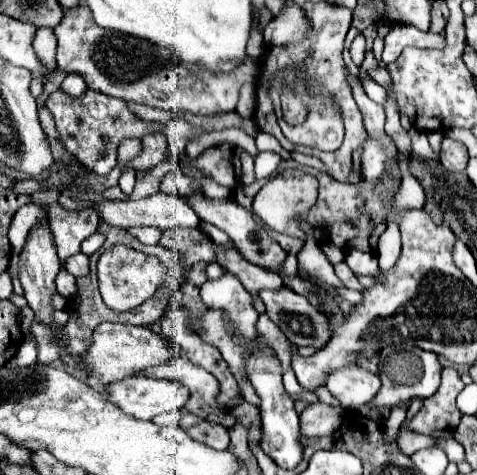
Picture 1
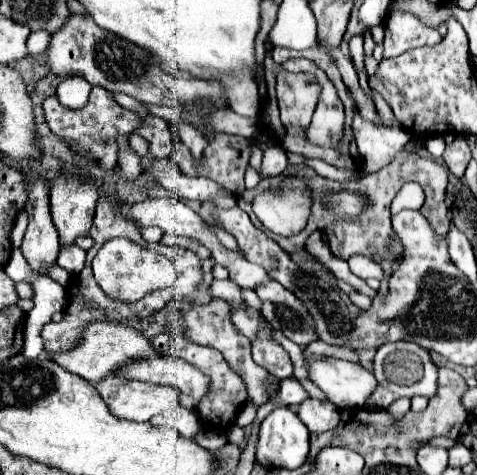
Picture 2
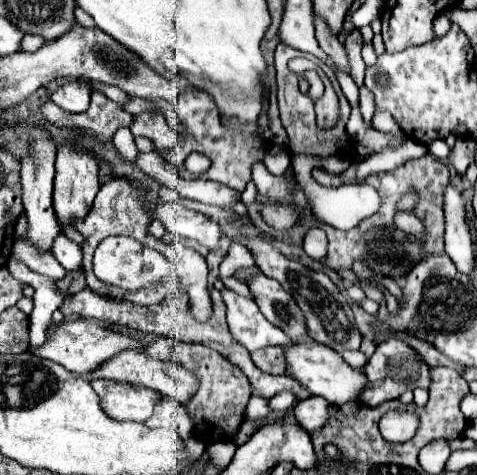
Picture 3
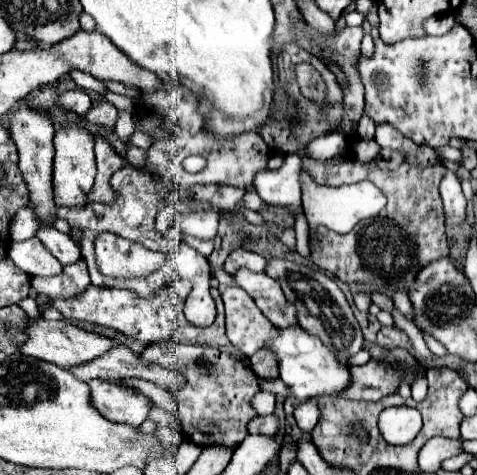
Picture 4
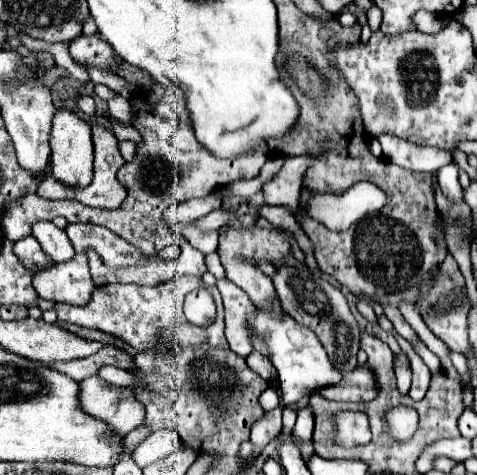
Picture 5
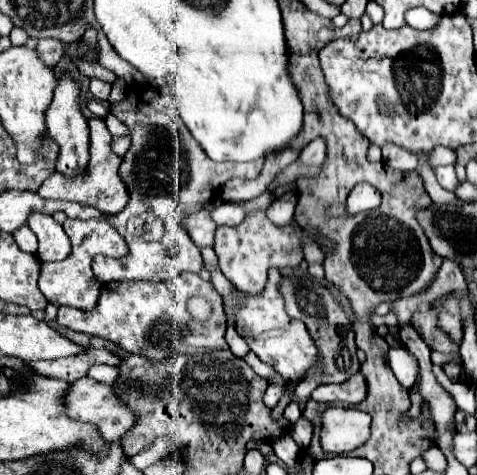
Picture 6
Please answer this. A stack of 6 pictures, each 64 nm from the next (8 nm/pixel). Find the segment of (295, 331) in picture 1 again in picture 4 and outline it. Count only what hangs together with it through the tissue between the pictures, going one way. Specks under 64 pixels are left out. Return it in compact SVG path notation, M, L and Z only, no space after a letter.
M238 268L232 276L236 284L252 296L256 306L276 328L296 324L296 308L284 300L282 288L276 280L272 280L268 274L256 274L248 268Z

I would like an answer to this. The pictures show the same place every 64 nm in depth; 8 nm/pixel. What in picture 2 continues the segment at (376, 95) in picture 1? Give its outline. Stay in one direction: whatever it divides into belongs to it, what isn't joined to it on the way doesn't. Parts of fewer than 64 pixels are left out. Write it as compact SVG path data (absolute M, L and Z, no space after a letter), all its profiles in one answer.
M372 92L374 94L374 104L376 104L376 112L378 112L378 116L380 116L380 126L398 126L396 124L396 120L394 120L394 114L392 114L392 110L388 108L388 104L384 104L384 100L380 98L380 96L376 96L376 92Z

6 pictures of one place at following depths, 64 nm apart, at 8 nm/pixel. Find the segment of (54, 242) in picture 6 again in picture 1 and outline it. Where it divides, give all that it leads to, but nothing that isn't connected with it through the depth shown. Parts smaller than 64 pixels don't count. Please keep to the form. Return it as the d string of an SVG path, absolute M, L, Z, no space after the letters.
M78 252L78 254L70 256L68 260L64 260L64 270L68 270L76 278L86 276L88 274L88 256L84 252Z

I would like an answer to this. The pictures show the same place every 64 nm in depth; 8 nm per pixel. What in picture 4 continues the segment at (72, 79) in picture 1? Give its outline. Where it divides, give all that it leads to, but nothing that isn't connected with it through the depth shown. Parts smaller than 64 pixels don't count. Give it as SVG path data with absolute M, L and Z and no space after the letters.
M70 90L70 92L64 92L58 100L66 110L74 110L76 114L84 116L90 108L92 108L92 100L86 92L82 90Z

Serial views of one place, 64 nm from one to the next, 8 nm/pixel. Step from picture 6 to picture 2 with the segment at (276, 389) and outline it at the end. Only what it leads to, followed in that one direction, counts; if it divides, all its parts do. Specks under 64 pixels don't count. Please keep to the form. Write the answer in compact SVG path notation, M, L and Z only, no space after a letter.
M248 400L248 404L244 404L240 416L236 418L236 424L242 426L242 428L246 428L246 426L250 426L254 422L256 414L258 414L258 404L254 404L252 400Z

